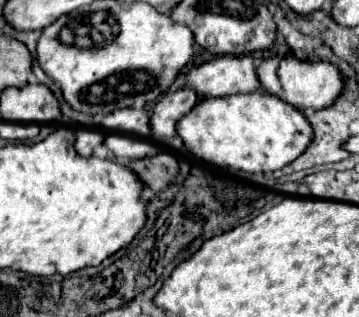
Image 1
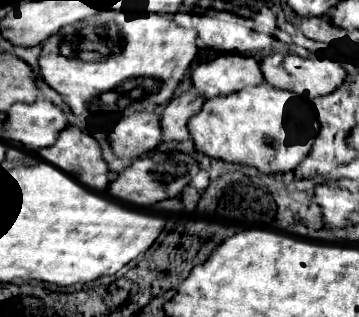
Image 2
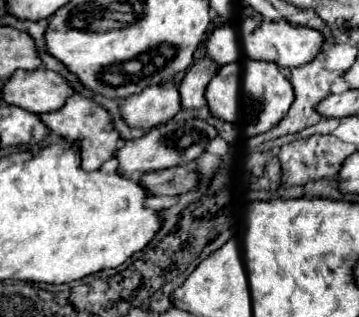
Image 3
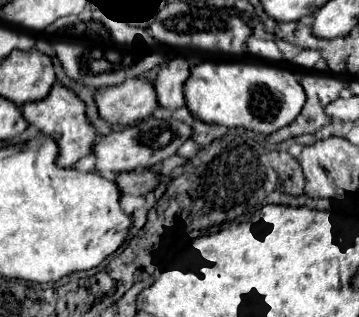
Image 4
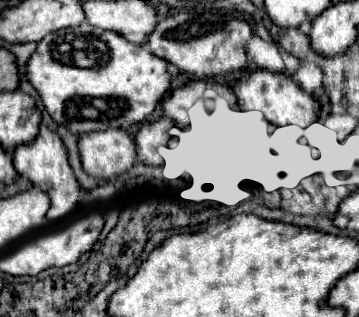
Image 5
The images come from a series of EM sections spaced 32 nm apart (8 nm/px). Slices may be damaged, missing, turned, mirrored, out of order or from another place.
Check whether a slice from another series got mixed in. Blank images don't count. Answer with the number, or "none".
none

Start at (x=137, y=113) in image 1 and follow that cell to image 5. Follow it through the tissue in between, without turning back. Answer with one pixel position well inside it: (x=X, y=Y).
(x=116, y=152)

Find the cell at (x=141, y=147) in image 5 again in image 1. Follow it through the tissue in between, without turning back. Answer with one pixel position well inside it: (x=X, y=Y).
(x=171, y=109)

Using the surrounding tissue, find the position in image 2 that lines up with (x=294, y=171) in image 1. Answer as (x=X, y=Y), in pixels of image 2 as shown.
(x=305, y=177)

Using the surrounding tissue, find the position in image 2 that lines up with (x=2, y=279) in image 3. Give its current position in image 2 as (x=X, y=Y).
(x=13, y=280)

